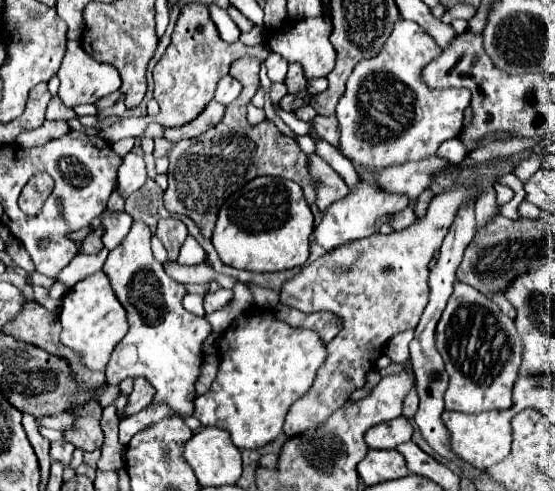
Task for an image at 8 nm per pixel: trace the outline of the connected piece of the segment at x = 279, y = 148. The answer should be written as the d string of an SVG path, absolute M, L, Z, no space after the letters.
M245 55L231 65L231 75L243 85L241 95L227 107L223 119L207 129L203 135L193 139L183 139L173 143L164 137L154 139L153 155L155 158L169 157L169 189L163 195L163 205L171 215L185 215L195 221L205 239L211 239L217 213L225 199L239 191L245 183L261 175L273 175L291 179L301 185L309 205L315 203L315 179L309 175L307 155L299 149L297 141L279 133L271 121L259 125L249 125L245 117L245 107L253 99L260 86L257 57Z

